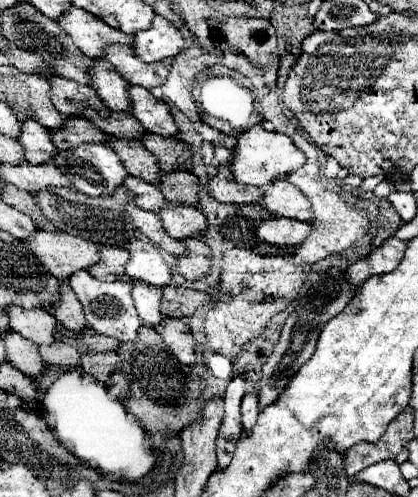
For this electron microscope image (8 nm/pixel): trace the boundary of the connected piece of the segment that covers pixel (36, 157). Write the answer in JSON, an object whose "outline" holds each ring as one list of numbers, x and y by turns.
{"outline":[[32,119,22,123,22,133,20,133,18,141,22,143,22,147,26,151,26,161,32,165,48,163,58,153,56,145,50,139,50,131]]}

